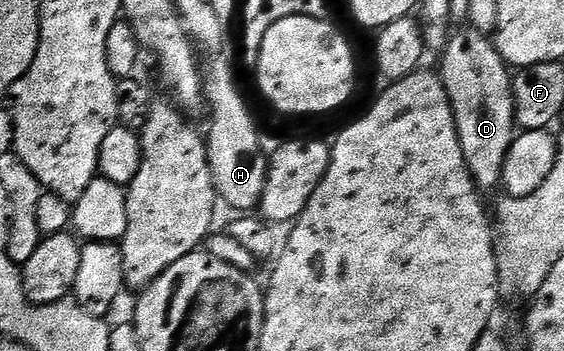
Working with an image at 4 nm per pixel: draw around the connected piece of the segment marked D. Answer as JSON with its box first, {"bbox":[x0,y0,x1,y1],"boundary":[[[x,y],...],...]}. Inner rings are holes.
{"bbox":[439,26,517,192],"boundary":[[[470,26],[460,27],[450,35],[441,59],[439,73],[449,94],[466,165],[477,188],[485,192],[497,188],[502,183],[505,156],[517,132],[510,67],[496,50],[494,41]]]}

